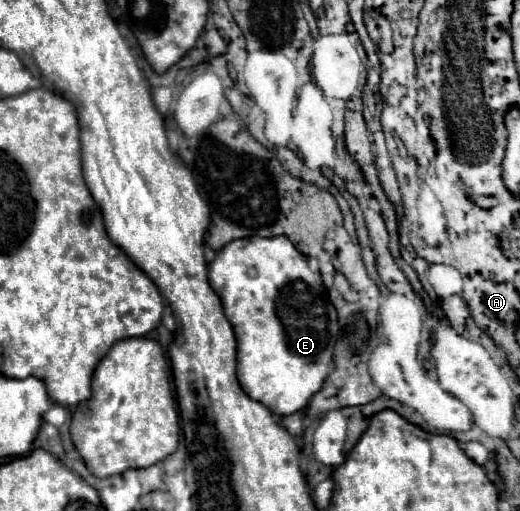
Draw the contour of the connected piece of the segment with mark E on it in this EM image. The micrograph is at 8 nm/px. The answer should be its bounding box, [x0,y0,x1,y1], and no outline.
[209,236,339,416]

